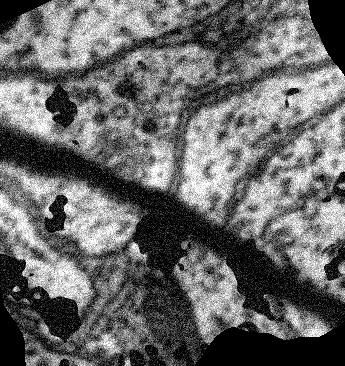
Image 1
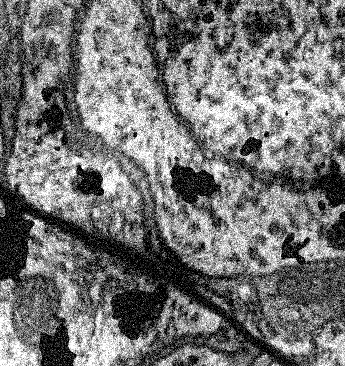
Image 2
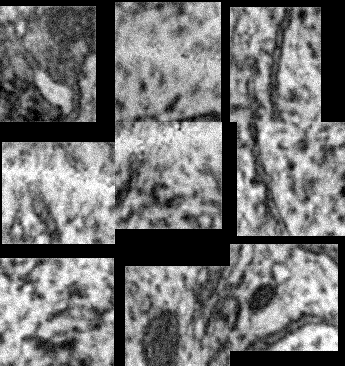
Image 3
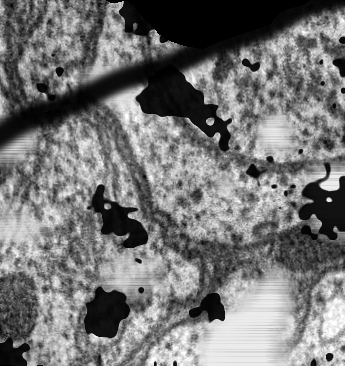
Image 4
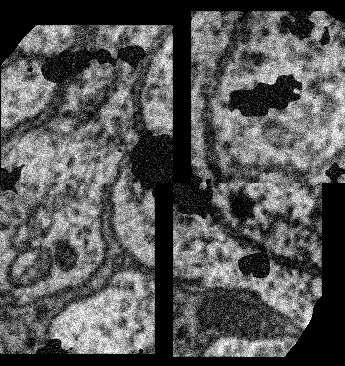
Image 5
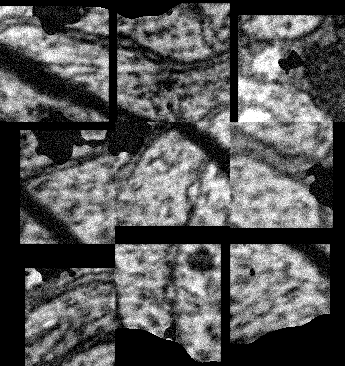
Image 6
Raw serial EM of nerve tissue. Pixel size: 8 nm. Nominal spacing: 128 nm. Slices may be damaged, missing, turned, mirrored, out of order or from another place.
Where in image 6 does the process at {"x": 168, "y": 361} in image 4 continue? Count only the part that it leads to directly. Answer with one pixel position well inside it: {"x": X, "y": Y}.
{"x": 258, "y": 221}

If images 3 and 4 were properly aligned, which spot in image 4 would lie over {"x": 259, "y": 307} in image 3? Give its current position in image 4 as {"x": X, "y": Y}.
{"x": 140, "y": 314}

